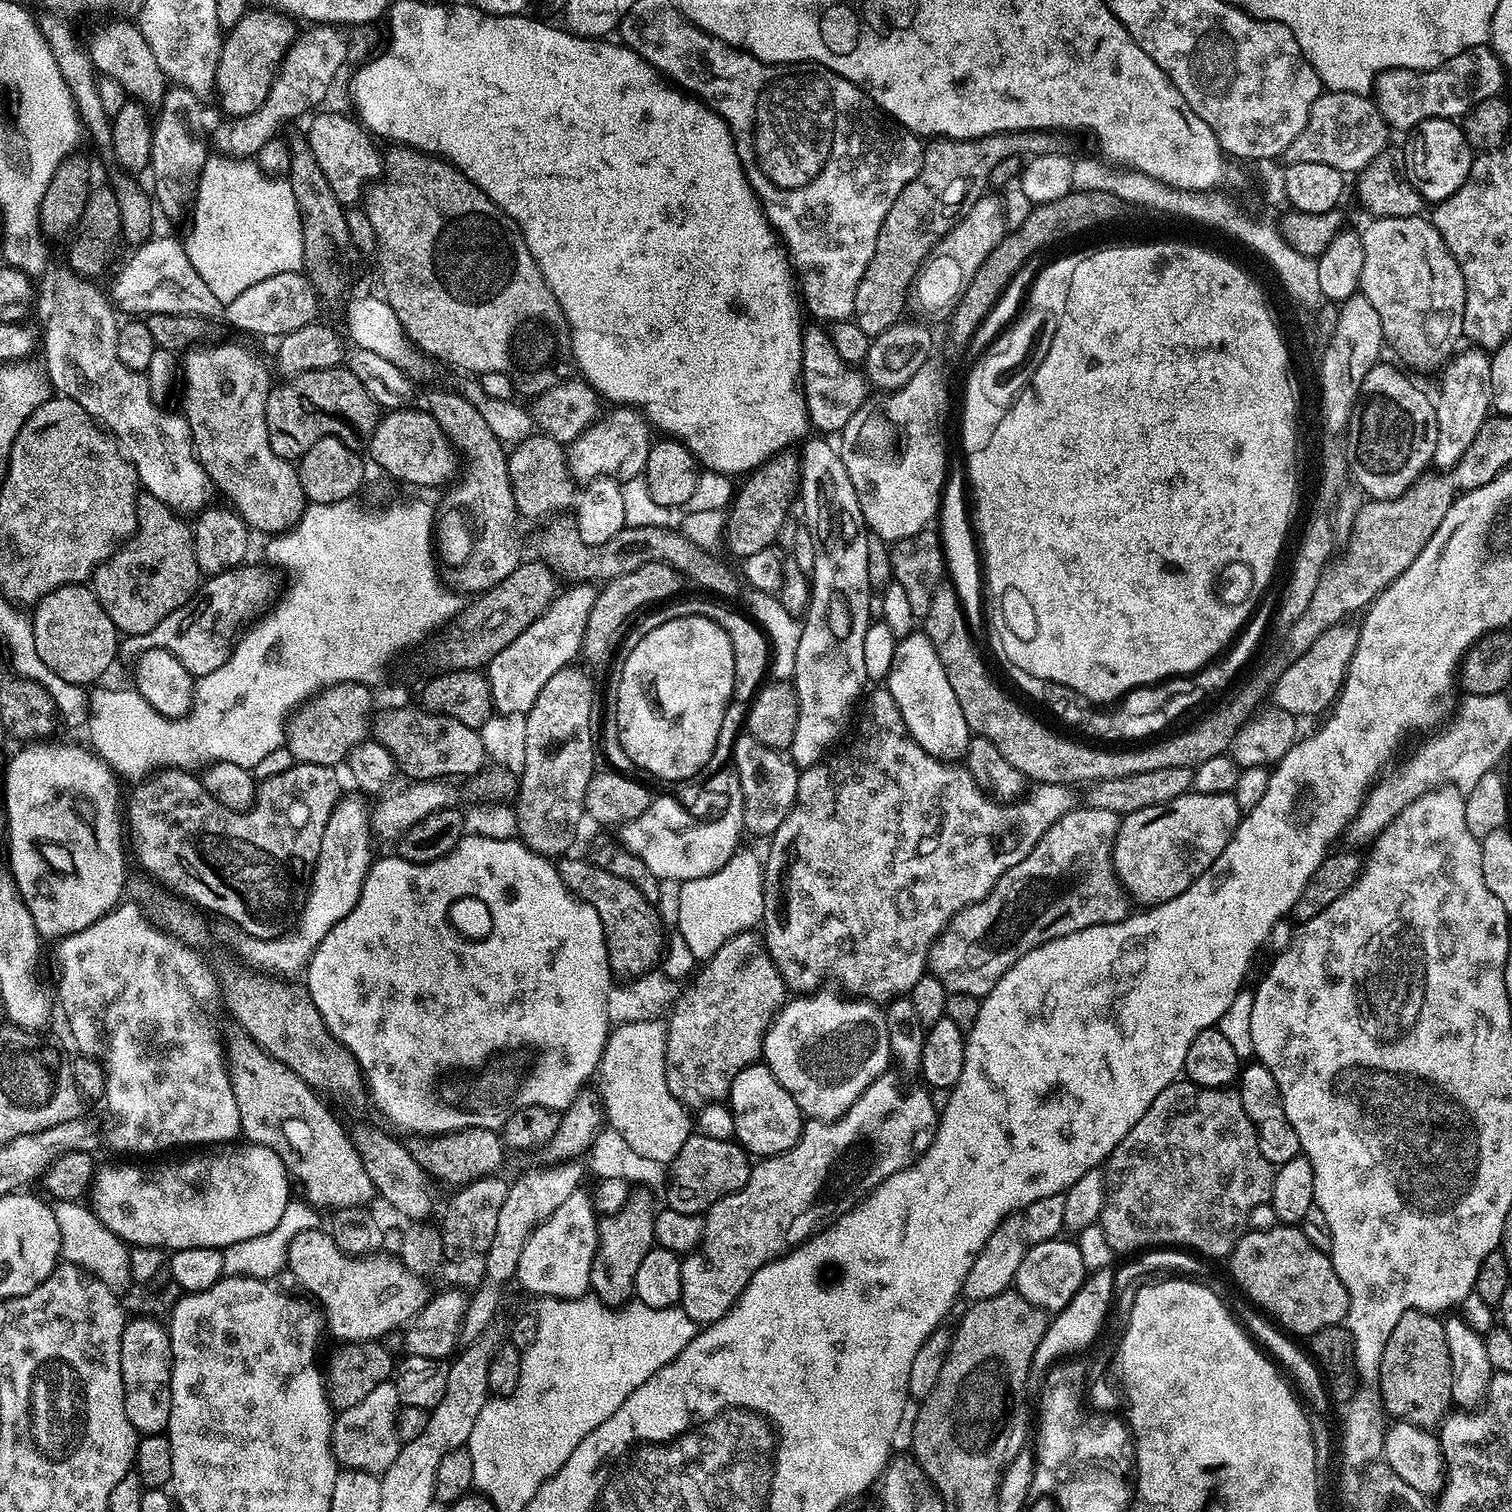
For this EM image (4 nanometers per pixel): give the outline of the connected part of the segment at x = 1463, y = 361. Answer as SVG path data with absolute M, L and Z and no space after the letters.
M1468 346L1465 352L1457 351L1448 360L1442 374L1444 377L1440 380L1440 397L1437 395L1434 400L1440 429L1432 464L1437 469L1447 470L1460 461L1462 454L1466 454L1470 442L1474 442L1478 430L1493 411L1489 353Z

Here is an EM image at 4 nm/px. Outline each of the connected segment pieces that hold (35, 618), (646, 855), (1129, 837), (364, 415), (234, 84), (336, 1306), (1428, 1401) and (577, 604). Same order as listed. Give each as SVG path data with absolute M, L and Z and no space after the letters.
M67 584L36 601L31 609L35 649L50 670L68 682L92 686L116 660L118 633L102 610L95 591L84 584Z
M658 795L640 817L634 818L619 829L619 839L632 855L642 858L646 866L650 866L650 874L654 874L661 882L676 880L683 882L690 879L704 878L722 870L741 847L740 835L745 835L744 800L726 800L736 812L726 816L721 811L715 820L704 820L701 824L672 824L671 795Z
M1191 790L1174 798L1174 802L1127 813L1112 841L1112 869L1120 887L1140 906L1178 898L1178 894L1190 887L1218 854L1226 850L1240 824L1241 815L1233 793L1202 794Z
M346 366L298 372L277 383L266 398L266 426L270 450L284 460L295 461L323 436L338 438L350 450L367 449L382 409L370 398L366 386Z
M260 6L249 10L233 28L227 29L217 66L215 91L220 92L220 104L229 117L256 112L270 90L280 63L298 35L297 21L282 11Z
M323 1227L299 1230L296 1232L294 1242L290 1242L287 1271L289 1273L292 1271L293 1278L309 1292L307 1295L322 1309L327 1331L329 1328L337 1336L337 1341L379 1341L388 1332L407 1325L413 1316L417 1316L427 1306L430 1299L427 1284L429 1281L419 1273L411 1272L395 1255L380 1255L351 1256L338 1247L331 1231Z
M1407 1312L1398 1318L1386 1350L1382 1350L1380 1367L1380 1396L1384 1400L1384 1410L1389 1417L1405 1424L1416 1424L1419 1428L1435 1429L1449 1415L1452 1404L1452 1371L1450 1370L1450 1349L1446 1346L1444 1320L1431 1312Z
M591 583L573 584L565 589L538 619L526 626L526 630L522 630L522 634L518 634L510 646L506 646L506 650L502 650L502 654L486 665L492 706L497 713L508 715L529 712L542 686L546 686L546 682L550 682L558 670L569 667L576 655L581 655L586 622L590 618L590 610L594 610L597 589Z

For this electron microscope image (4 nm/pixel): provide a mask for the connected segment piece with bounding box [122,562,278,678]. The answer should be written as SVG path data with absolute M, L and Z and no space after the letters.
M244 562L217 576L207 577L195 594L178 606L178 610L162 618L154 630L141 636L127 637L122 644L123 651L125 648L131 654L139 654L147 648L165 648L178 658L178 662L182 662L182 666L186 666L194 678L218 670L218 666L230 658L234 641L241 635L242 629L263 617L278 596L275 574L268 568L250 563Z

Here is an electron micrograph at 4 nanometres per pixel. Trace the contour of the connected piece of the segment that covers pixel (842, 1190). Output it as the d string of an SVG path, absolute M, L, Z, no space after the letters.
M889 1070L877 1078L860 1095L858 1102L850 1106L848 1113L837 1120L805 1119L800 1141L790 1151L753 1163L746 1186L714 1202L714 1206L703 1213L704 1236L700 1239L700 1247L687 1253L680 1266L682 1294L679 1307L697 1326L707 1326L726 1315L762 1266L792 1251L821 1226L831 1224L835 1216L846 1214L882 1181L890 1178L890 1174L909 1168L927 1150L938 1123L937 1105L933 1104L927 1091L903 1092L895 1075L895 1071Z

